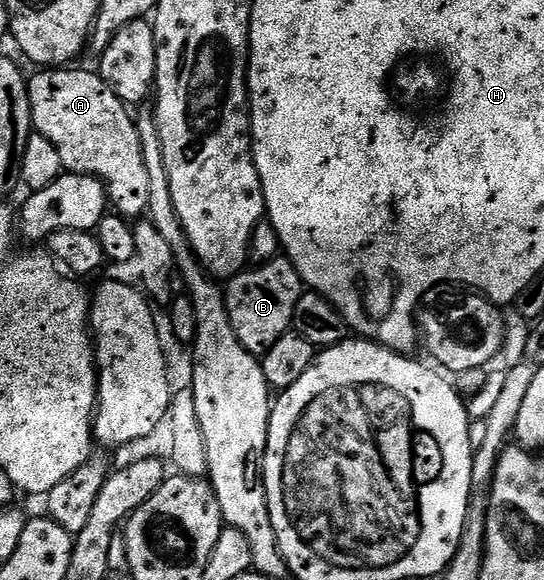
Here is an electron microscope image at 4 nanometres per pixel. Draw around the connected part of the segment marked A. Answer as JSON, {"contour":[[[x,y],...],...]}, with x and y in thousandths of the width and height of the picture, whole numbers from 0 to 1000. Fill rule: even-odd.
{"contour":[[[77,119],[68,124],[72,129],[57,128],[53,131],[55,179],[59,181],[59,209],[63,210],[61,224],[72,233],[88,236],[88,243],[96,243],[96,250],[103,250],[103,264],[110,264],[110,278],[123,297],[140,302],[167,302],[182,309],[195,322],[200,348],[215,369],[241,381],[259,379],[272,366],[272,291],[265,286],[265,264],[257,264],[257,229],[254,228],[248,200],[243,197],[241,186],[226,178],[221,167],[213,167],[213,160],[188,138],[186,129],[171,121],[165,121],[167,124],[129,121],[136,119]]]}

